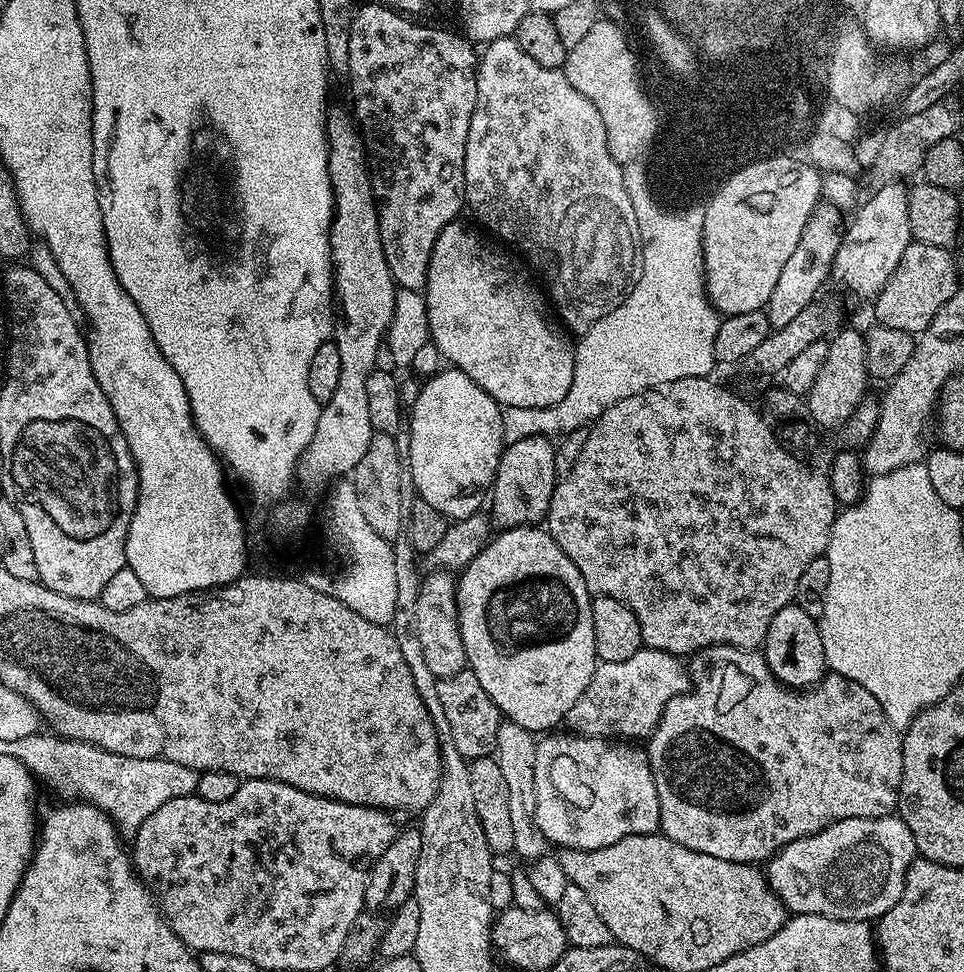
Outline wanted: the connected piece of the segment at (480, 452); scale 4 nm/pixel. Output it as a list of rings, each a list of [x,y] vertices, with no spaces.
[[[448,366],[427,377],[423,381],[420,393],[412,404],[412,429],[408,432],[406,444],[406,468],[412,472],[412,484],[416,487],[415,495],[430,502],[434,510],[442,510],[449,521],[455,522],[470,514],[481,511],[486,493],[491,489],[498,462],[504,453],[506,441],[502,430],[502,406],[482,386],[474,382],[462,370]]]

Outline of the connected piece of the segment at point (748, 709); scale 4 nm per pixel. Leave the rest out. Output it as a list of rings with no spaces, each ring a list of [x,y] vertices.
[[[715,644],[700,649],[687,661],[686,667],[690,673],[688,691],[668,703],[658,726],[646,740],[650,770],[654,774],[654,786],[658,790],[659,831],[663,836],[678,842],[678,846],[686,846],[686,850],[710,854],[710,858],[722,858],[739,864],[756,864],[771,860],[790,842],[814,834],[839,820],[890,816],[897,811],[904,742],[901,733],[886,718],[882,706],[878,706],[878,698],[874,698],[870,690],[858,686],[858,682],[850,682],[850,678],[835,674],[824,675],[820,683],[811,688],[788,688],[772,673],[759,651],[735,648],[729,644]]]

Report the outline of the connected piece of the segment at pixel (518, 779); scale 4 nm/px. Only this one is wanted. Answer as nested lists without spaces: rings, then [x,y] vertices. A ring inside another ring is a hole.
[[[511,722],[501,723],[494,755],[502,774],[506,777],[506,787],[510,805],[510,819],[514,829],[514,852],[524,860],[536,860],[550,848],[548,839],[538,830],[538,790],[534,788],[534,754],[537,737],[522,726]]]

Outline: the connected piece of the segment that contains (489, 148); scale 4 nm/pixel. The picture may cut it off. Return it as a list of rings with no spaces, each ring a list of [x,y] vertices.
[[[511,35],[498,36],[489,41],[488,49],[485,52],[481,51],[478,56],[476,70],[478,98],[474,114],[470,118],[470,134],[466,138],[464,199],[470,212],[472,208],[473,214],[485,224],[483,227],[493,237],[499,238],[513,249],[520,248],[519,255],[535,269],[538,276],[540,271],[539,279],[565,329],[572,334],[583,334],[587,328],[594,326],[594,322],[598,322],[598,318],[610,314],[610,310],[614,310],[625,300],[628,291],[636,283],[636,277],[642,266],[638,218],[634,218],[634,206],[630,202],[630,194],[626,194],[624,168],[610,154],[610,146],[606,146],[606,125],[602,123],[602,114],[598,114],[598,106],[594,106],[590,98],[578,94],[578,90],[570,86],[561,69],[538,66],[538,62],[534,62],[534,58],[530,58],[530,54],[526,54],[526,50],[522,50],[522,46],[518,46],[518,42]]]

